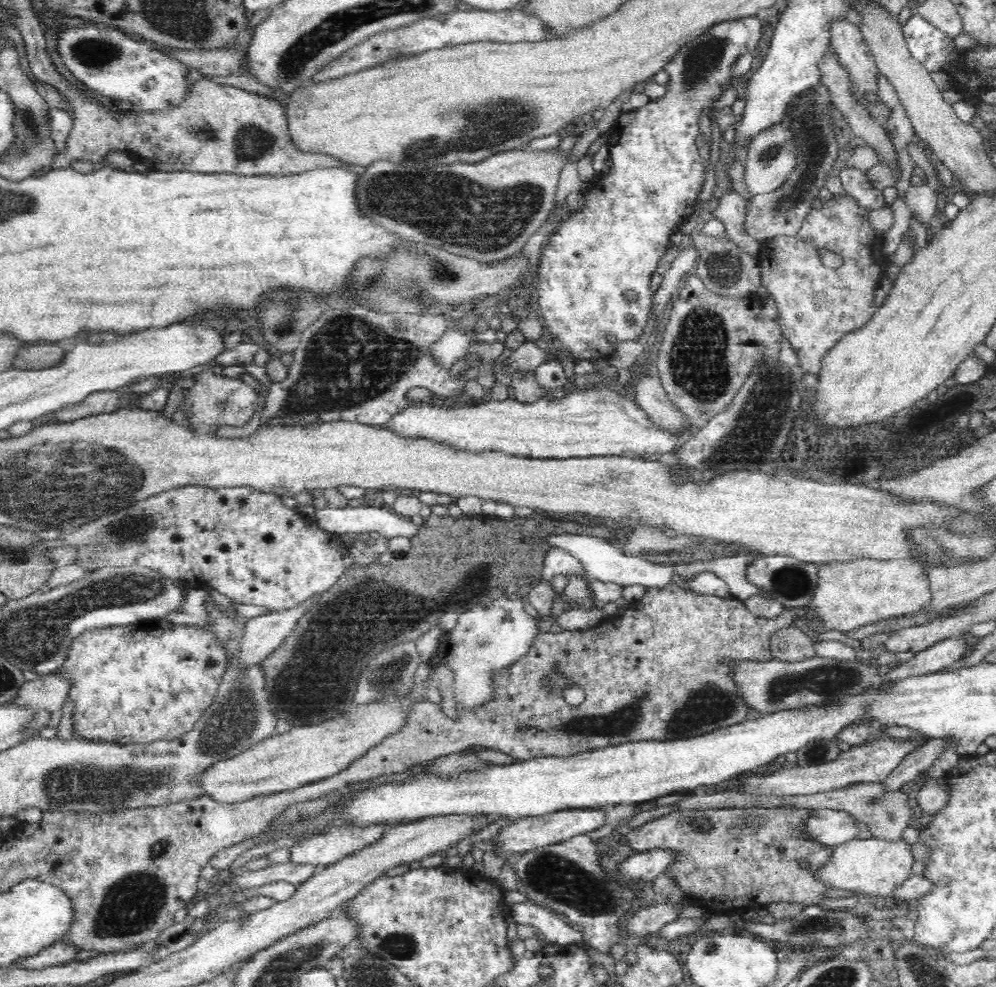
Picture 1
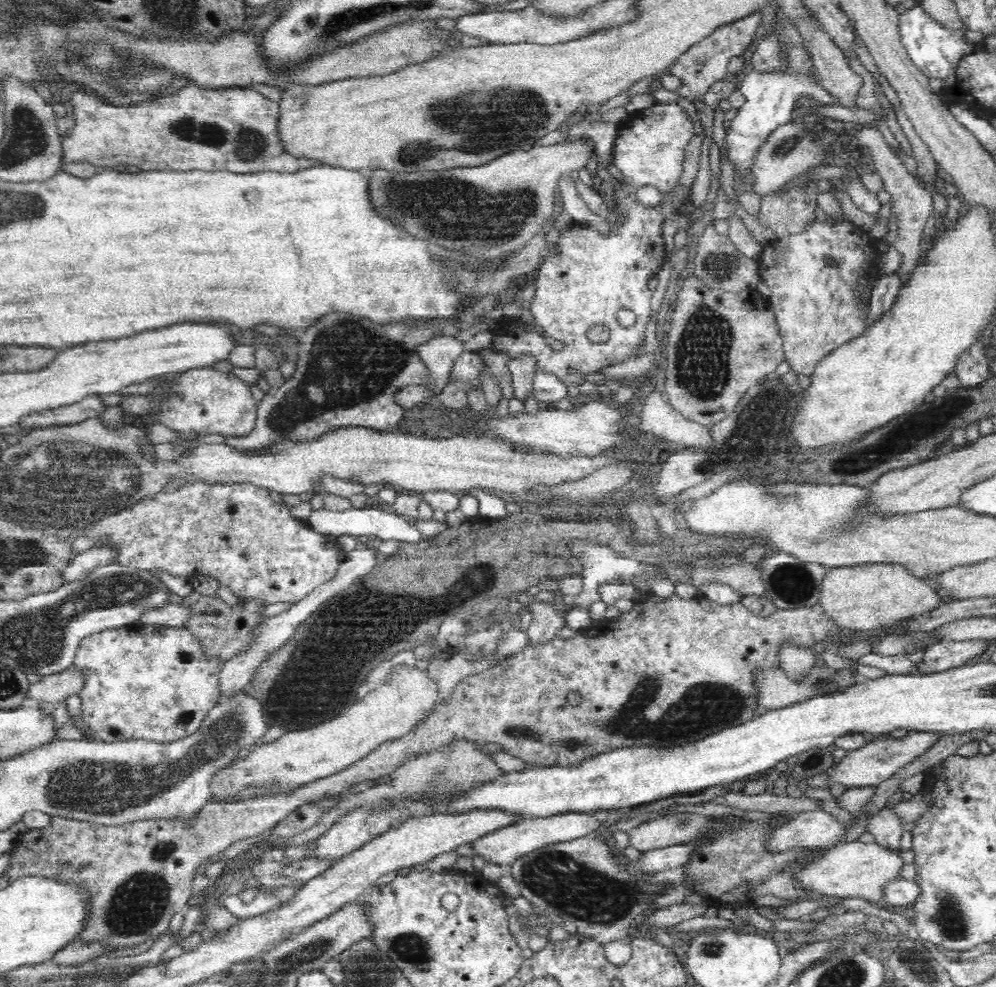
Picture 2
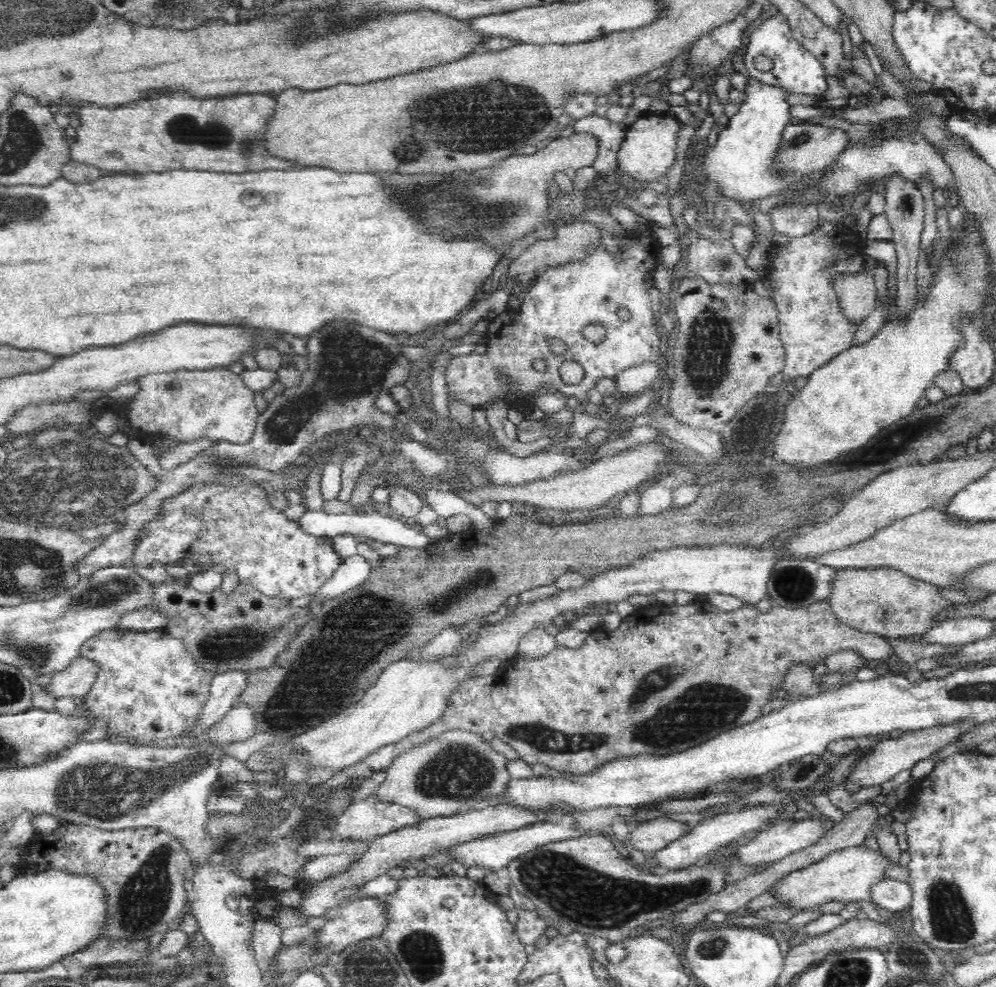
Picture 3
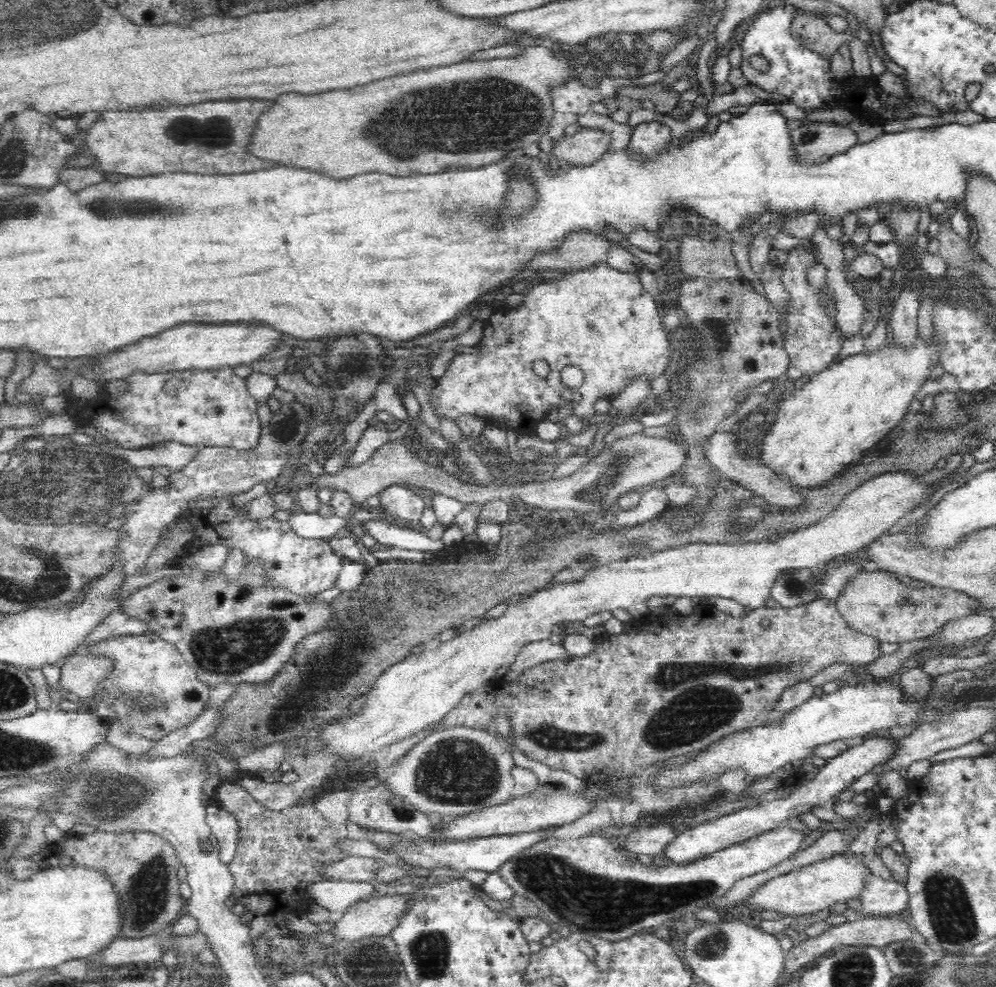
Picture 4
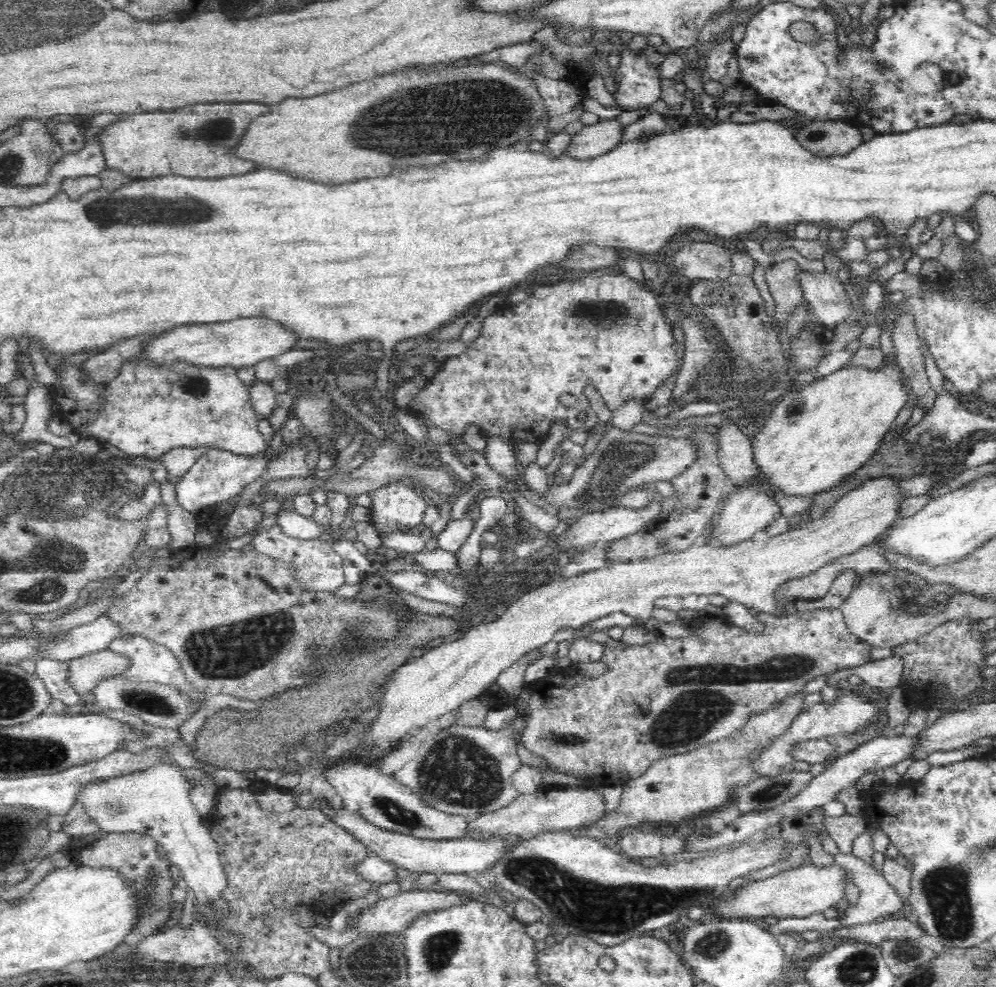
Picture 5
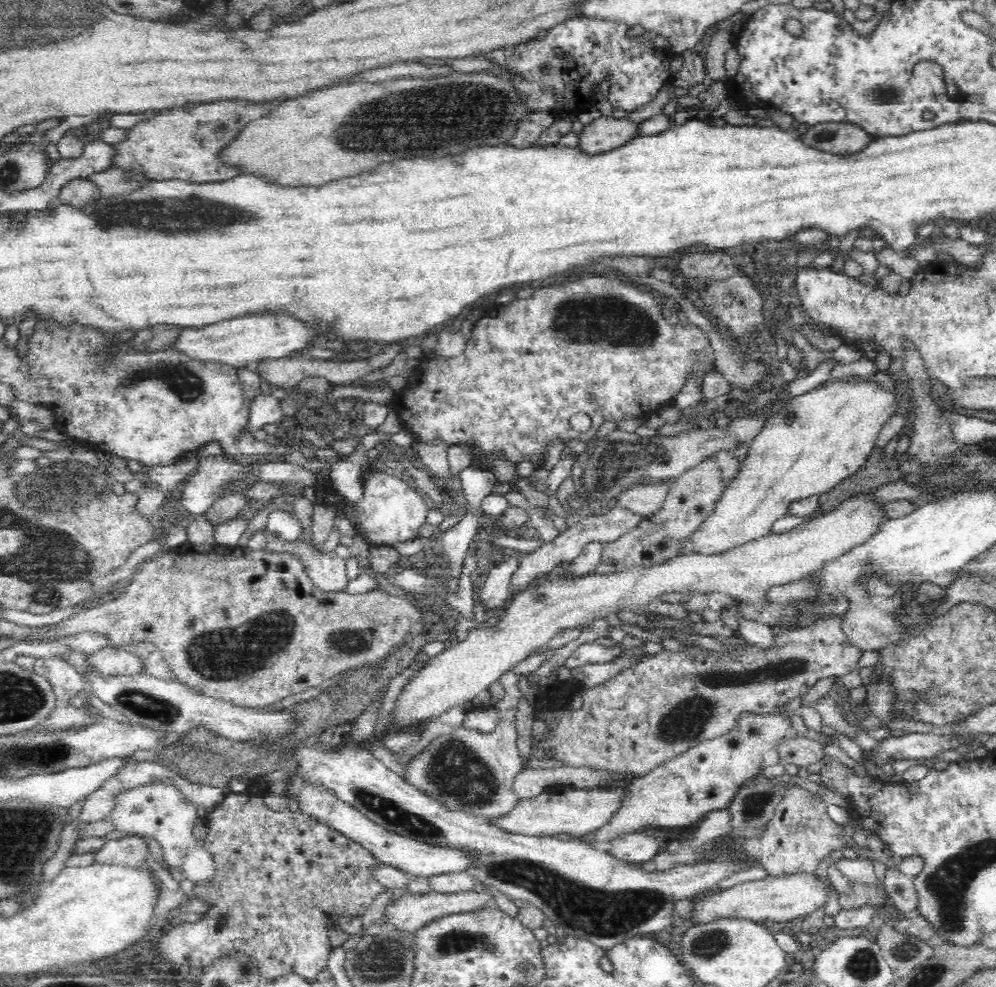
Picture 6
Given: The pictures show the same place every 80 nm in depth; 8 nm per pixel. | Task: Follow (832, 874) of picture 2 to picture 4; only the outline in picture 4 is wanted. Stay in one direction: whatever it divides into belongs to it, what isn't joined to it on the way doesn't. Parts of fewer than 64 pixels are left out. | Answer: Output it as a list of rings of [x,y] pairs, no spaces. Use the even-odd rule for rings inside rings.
[[[840,853],[828,857],[814,864],[802,866],[798,870],[790,870],[788,874],[778,874],[768,882],[762,882],[750,899],[743,899],[743,904],[748,900],[750,906],[756,910],[770,908],[782,912],[785,916],[805,915],[828,908],[832,904],[846,903],[851,899],[858,899],[865,888],[866,880],[870,876],[870,868],[853,853]]]

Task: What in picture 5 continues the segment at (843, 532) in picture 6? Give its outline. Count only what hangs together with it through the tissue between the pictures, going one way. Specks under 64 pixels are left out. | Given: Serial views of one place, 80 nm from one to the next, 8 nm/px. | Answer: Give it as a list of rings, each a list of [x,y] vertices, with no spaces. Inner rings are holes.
[[[877,478],[864,484],[862,488],[853,490],[843,496],[823,515],[822,518],[812,519],[804,524],[793,525],[787,531],[776,536],[759,536],[749,541],[729,546],[724,550],[710,548],[702,544],[691,546],[680,554],[664,554],[660,558],[627,562],[613,567],[604,567],[572,578],[563,577],[552,580],[549,584],[539,583],[530,591],[519,591],[510,601],[508,608],[500,614],[499,619],[489,623],[480,623],[470,626],[458,639],[443,643],[429,650],[424,655],[404,665],[390,678],[385,690],[384,700],[381,703],[382,712],[373,722],[372,730],[367,734],[367,744],[376,743],[381,749],[390,745],[395,739],[408,737],[411,733],[424,727],[430,720],[440,719],[443,714],[458,710],[460,705],[470,699],[482,696],[488,691],[503,670],[516,664],[532,651],[548,644],[554,635],[563,628],[580,629],[592,620],[596,620],[614,612],[623,612],[628,616],[648,621],[652,618],[652,609],[655,600],[667,596],[686,596],[686,594],[722,594],[730,601],[740,602],[746,607],[757,608],[770,616],[778,616],[781,608],[774,600],[774,590],[777,586],[792,579],[805,577],[815,570],[821,569],[832,561],[856,553],[864,545],[869,544],[894,520],[898,520],[897,507],[902,498],[894,493],[896,481],[889,478]]]

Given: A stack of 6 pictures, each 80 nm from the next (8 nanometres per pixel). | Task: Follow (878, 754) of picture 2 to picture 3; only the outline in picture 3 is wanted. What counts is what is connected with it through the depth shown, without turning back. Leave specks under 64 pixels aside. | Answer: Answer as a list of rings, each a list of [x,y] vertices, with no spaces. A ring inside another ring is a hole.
[[[962,718],[962,720],[958,720],[954,724],[948,724],[948,726],[932,726],[916,731],[907,731],[900,738],[878,741],[873,747],[870,747],[864,758],[856,764],[856,768],[846,778],[846,783],[858,783],[862,787],[878,789],[882,783],[891,782],[892,778],[899,772],[911,771],[920,760],[931,759],[938,750],[942,750],[943,746],[954,742],[960,735],[978,725],[980,724],[975,724],[971,718]]]

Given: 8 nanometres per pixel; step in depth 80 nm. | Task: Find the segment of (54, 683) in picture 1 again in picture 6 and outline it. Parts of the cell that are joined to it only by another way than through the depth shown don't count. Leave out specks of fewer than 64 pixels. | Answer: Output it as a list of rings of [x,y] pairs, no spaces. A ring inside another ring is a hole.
[[[104,647],[91,654],[91,662],[104,674],[142,674],[147,669],[143,658],[120,647]]]

